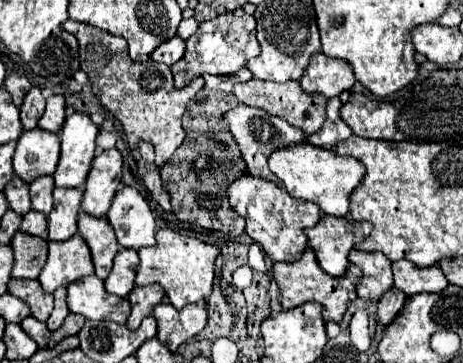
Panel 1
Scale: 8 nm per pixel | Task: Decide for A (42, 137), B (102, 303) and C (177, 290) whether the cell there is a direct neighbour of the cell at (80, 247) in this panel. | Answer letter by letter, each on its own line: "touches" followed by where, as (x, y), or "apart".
A: apart
B: touches (79, 278)
C: apart

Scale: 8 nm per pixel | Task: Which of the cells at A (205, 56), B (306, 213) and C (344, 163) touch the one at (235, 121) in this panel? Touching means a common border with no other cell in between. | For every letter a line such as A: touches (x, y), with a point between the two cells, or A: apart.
A: apart
B: touches (266, 180)
C: touches (270, 155)

